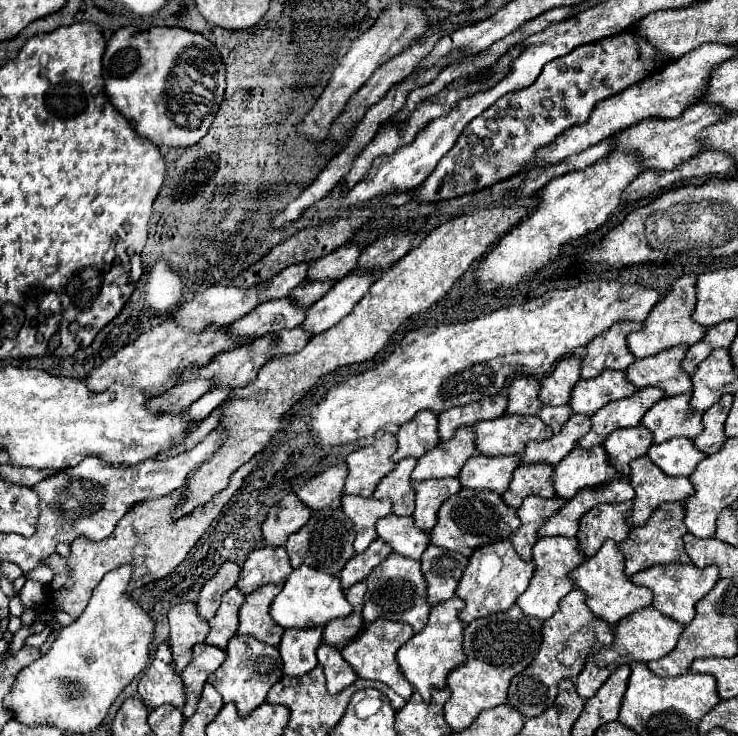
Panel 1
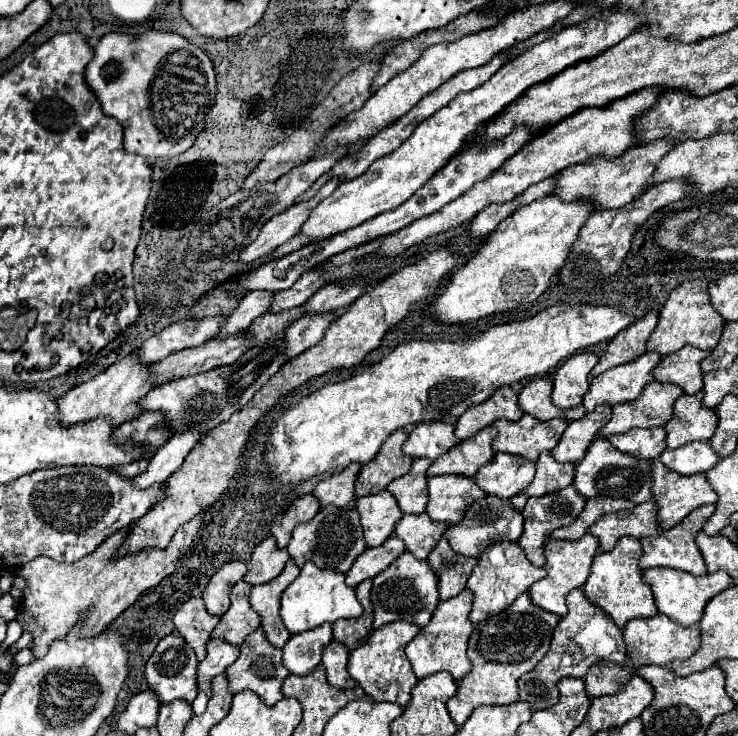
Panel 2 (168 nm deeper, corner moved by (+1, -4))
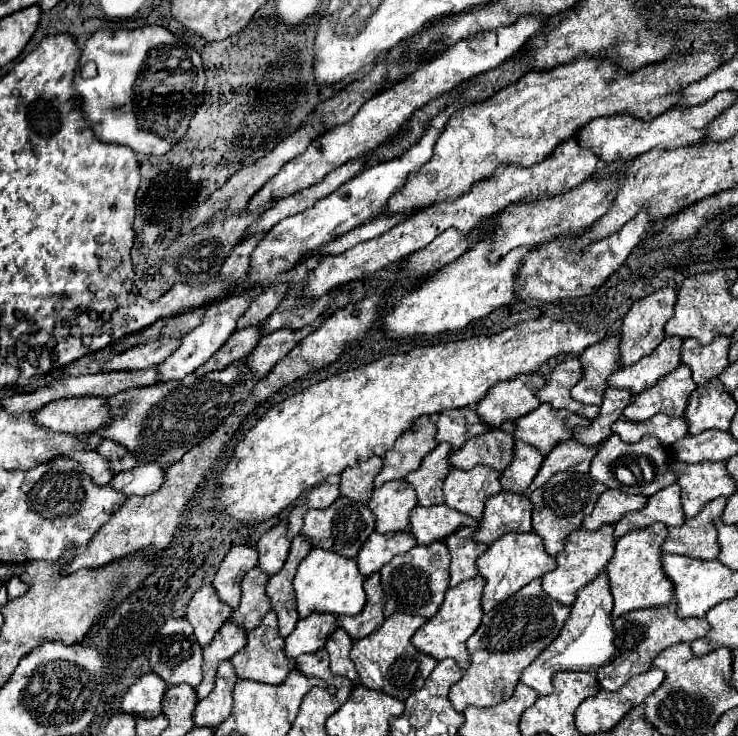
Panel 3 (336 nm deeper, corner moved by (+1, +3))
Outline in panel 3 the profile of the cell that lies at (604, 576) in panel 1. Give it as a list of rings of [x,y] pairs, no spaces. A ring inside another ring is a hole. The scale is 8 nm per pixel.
[[[655,523],[651,527],[631,531],[617,541],[615,555],[607,563],[605,571],[611,581],[611,593],[615,599],[615,607],[611,617],[617,619],[619,615],[635,609],[645,609],[649,605],[665,605],[673,599],[673,583],[665,577],[661,569],[661,543],[667,537],[667,527],[663,523]]]

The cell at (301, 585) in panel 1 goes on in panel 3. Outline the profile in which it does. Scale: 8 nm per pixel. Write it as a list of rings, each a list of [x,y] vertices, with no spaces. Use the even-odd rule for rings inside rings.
[[[315,547],[301,561],[295,581],[293,581],[295,597],[297,597],[297,611],[301,617],[307,617],[315,611],[333,613],[333,615],[357,615],[365,607],[363,581],[365,577],[359,573],[355,559],[345,559],[341,555]]]

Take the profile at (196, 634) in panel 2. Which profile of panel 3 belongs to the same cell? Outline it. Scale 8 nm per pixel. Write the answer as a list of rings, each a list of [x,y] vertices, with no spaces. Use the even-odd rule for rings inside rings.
[[[203,585],[189,601],[185,617],[193,625],[197,641],[207,647],[221,625],[231,617],[231,611],[227,603],[219,601],[213,585]]]

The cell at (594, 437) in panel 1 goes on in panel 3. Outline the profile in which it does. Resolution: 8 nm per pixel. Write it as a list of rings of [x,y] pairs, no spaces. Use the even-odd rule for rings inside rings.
[[[681,363],[673,373],[659,379],[653,387],[635,395],[623,415],[629,421],[645,421],[661,411],[669,417],[683,417],[689,393],[693,393],[695,387],[697,385],[691,377],[691,369]]]

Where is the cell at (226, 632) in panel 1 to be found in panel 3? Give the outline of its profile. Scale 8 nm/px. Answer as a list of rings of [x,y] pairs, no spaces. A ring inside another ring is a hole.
[[[259,567],[251,569],[243,581],[241,581],[241,605],[237,611],[233,611],[231,621],[241,625],[245,631],[251,631],[253,627],[259,627],[263,617],[271,611],[269,597],[265,593],[265,583],[269,581],[269,575],[261,571]]]

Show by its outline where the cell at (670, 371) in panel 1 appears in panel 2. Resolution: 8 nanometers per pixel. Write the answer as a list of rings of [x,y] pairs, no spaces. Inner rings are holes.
[[[685,346],[673,354],[661,358],[657,368],[653,368],[653,378],[665,384],[677,384],[685,394],[697,394],[703,388],[703,372],[699,360],[709,356],[709,352]]]

